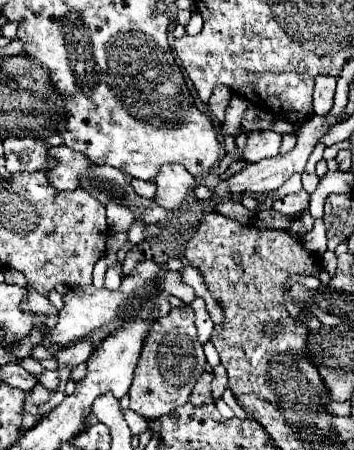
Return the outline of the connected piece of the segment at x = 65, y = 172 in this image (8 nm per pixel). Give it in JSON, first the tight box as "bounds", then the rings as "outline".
{"bounds":[47,146,97,192],"outline":[[[69,146],[51,148],[49,154],[59,160],[59,164],[53,170],[47,170],[47,174],[49,174],[49,178],[53,178],[53,186],[57,186],[57,190],[73,192],[75,188],[81,186],[81,178],[91,168],[97,168],[89,158],[85,158],[85,154],[77,154]]]}

